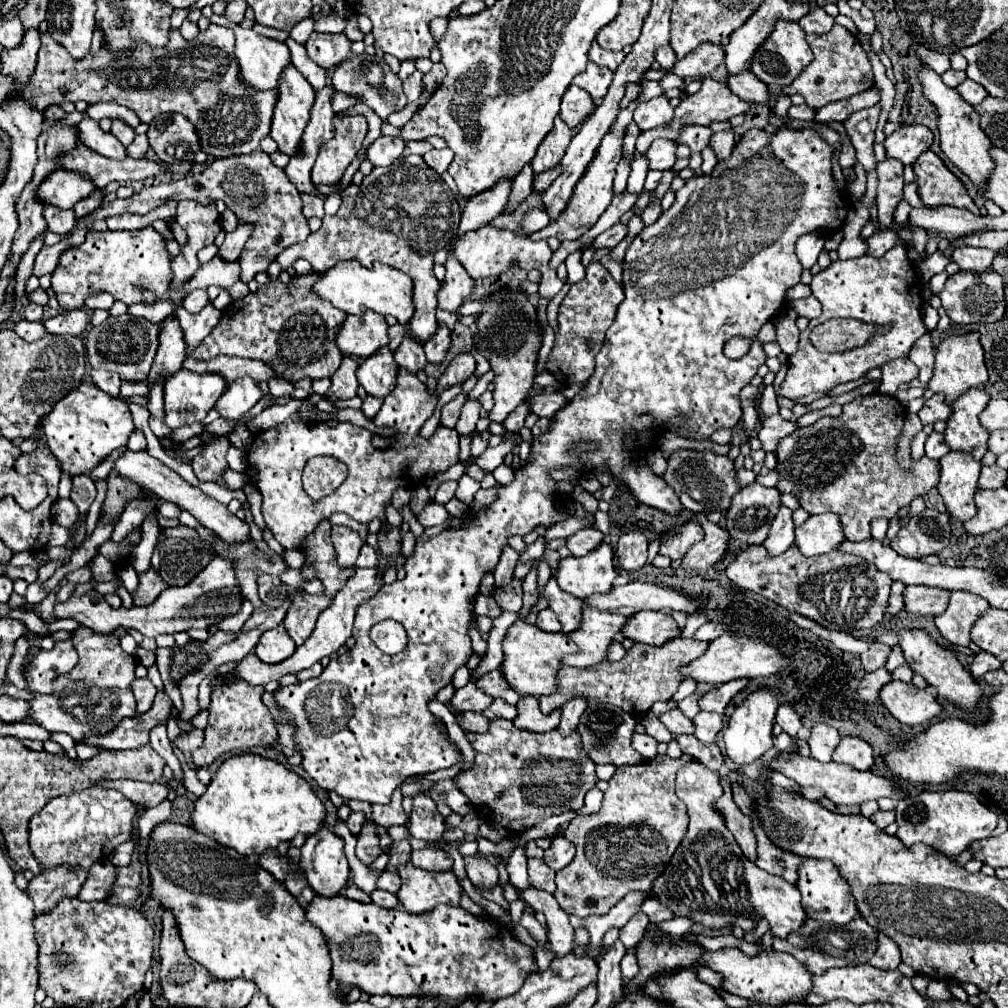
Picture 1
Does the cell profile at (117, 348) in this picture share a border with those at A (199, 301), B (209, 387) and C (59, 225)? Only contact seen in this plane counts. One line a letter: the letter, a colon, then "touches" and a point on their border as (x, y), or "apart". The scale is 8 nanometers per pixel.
A: apart
B: apart
C: apart

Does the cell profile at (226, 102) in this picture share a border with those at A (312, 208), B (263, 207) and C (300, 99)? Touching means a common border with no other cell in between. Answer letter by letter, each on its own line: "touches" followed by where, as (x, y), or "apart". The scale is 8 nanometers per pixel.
A: apart
B: touches (237, 154)
C: touches (272, 111)

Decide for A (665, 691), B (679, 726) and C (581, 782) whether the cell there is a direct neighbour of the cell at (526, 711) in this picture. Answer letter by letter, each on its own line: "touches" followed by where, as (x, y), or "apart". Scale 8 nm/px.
A: touches (542, 710)
B: apart
C: touches (530, 730)

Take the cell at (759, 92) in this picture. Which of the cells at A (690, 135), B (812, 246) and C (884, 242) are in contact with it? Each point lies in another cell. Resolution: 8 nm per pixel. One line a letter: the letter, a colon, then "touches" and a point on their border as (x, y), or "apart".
A: apart
B: apart
C: apart

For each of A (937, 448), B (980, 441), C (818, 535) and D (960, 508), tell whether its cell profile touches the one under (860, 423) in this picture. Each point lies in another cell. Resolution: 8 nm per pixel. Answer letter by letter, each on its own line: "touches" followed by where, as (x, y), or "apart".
A: touches (931, 458)
B: apart
C: touches (836, 515)
D: touches (939, 473)

